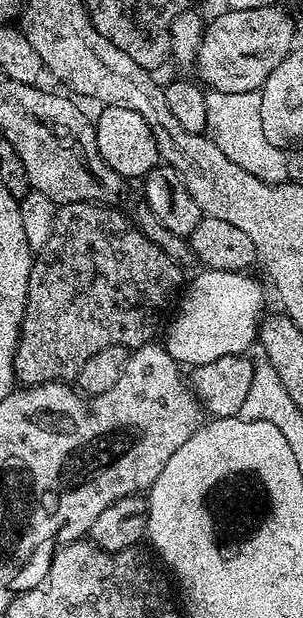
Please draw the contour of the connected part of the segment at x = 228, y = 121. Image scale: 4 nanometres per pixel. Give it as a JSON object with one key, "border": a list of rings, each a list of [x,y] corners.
{"border":[[[210,89],[206,94],[208,103],[208,123],[206,124],[206,136],[232,163],[244,167],[244,171],[258,176],[269,184],[285,182],[286,153],[280,146],[268,143],[267,136],[263,132],[263,124],[260,121],[261,95],[258,91],[244,91],[243,93],[225,93]]]}

